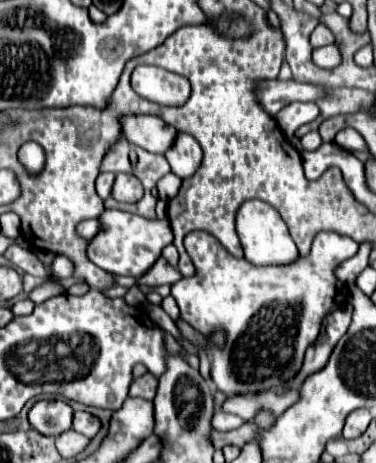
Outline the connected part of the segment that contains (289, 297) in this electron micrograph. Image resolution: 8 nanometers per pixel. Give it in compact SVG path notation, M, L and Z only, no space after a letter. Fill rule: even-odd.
M192 232L184 240L196 274L182 278L172 286L182 320L208 338L212 354L210 378L226 396L258 394L274 390L294 380L302 368L306 348L316 340L320 322L330 308L346 302L348 290L334 278L334 268L358 252L358 244L336 232L318 232L308 258L300 258L292 266L254 268L254 316L250 316L250 262L230 256L220 242L204 232ZM250 324L254 324L254 352L250 352ZM224 332L226 340L220 348L212 342L214 334Z

